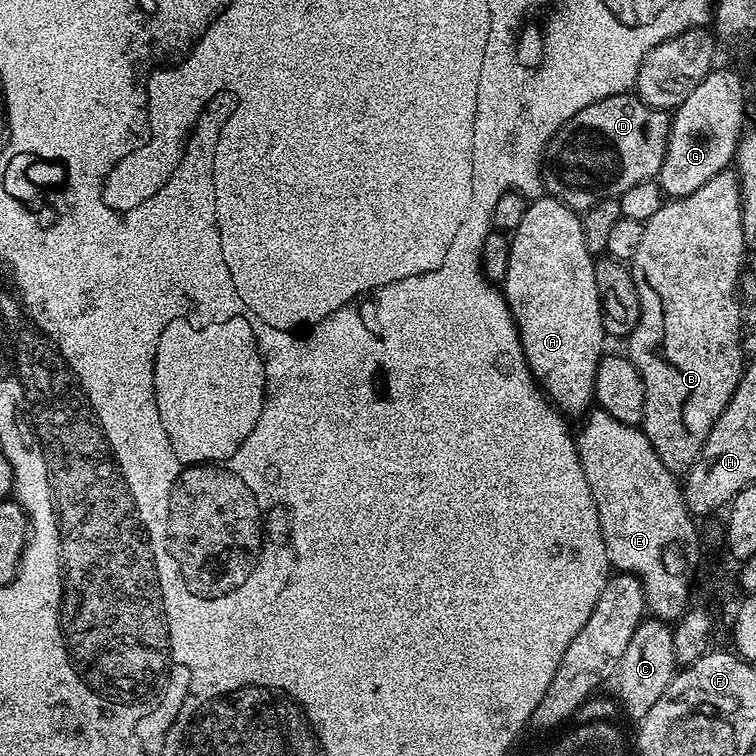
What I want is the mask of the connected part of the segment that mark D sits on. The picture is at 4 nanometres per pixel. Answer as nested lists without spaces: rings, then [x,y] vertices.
[[[632,92],[595,100],[560,127],[544,151],[545,193],[583,214],[600,200],[618,198],[630,186],[659,177],[671,125],[665,109],[651,108]]]

